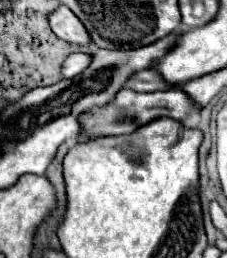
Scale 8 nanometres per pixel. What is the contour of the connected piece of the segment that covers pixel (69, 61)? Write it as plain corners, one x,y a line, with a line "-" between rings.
74,52
66,58
66,64
62,66
62,74
64,78
74,78
78,74
82,74
88,66
90,66
92,56
86,56
84,52

